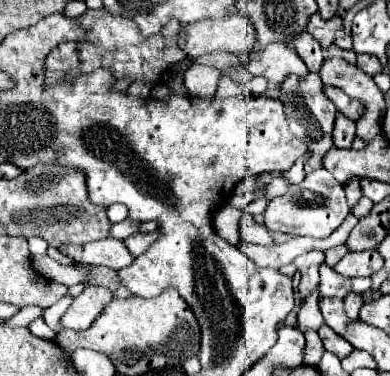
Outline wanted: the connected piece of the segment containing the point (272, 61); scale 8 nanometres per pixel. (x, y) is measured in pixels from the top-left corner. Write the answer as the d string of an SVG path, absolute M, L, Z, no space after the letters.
M269 44L265 50L255 50L247 58L247 68L253 76L263 76L267 82L279 86L289 74L305 78L309 74L305 62L291 46Z

